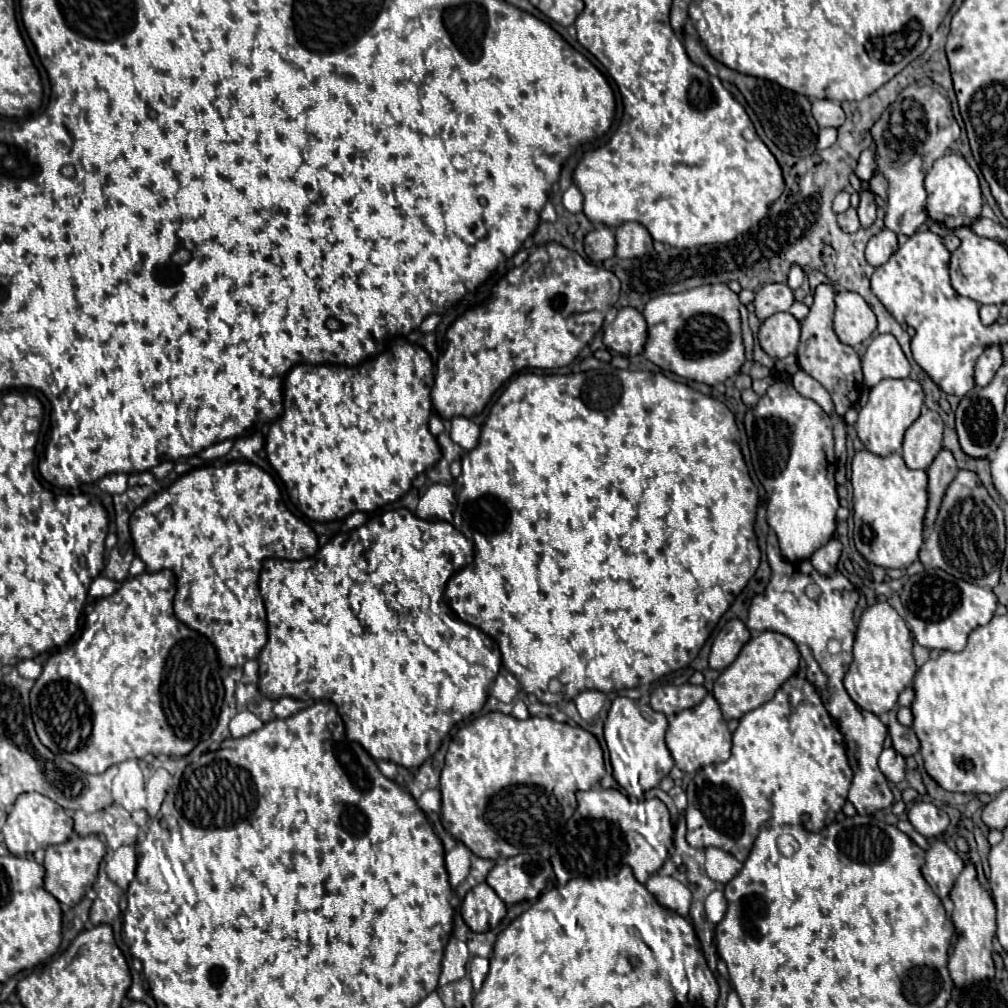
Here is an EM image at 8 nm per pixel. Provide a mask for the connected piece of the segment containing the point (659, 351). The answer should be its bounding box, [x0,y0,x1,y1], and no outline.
[643,283,745,385]

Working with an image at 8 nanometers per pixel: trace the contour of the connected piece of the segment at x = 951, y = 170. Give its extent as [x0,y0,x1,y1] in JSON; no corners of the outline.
[925,153,983,229]

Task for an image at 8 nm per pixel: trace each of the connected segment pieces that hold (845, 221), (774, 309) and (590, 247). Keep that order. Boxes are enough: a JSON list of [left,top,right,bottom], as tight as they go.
[[837,207,861,233],[755,283,793,321],[585,227,615,263]]

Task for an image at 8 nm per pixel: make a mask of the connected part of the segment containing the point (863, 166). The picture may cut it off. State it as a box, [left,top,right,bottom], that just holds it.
[857,145,877,181]

